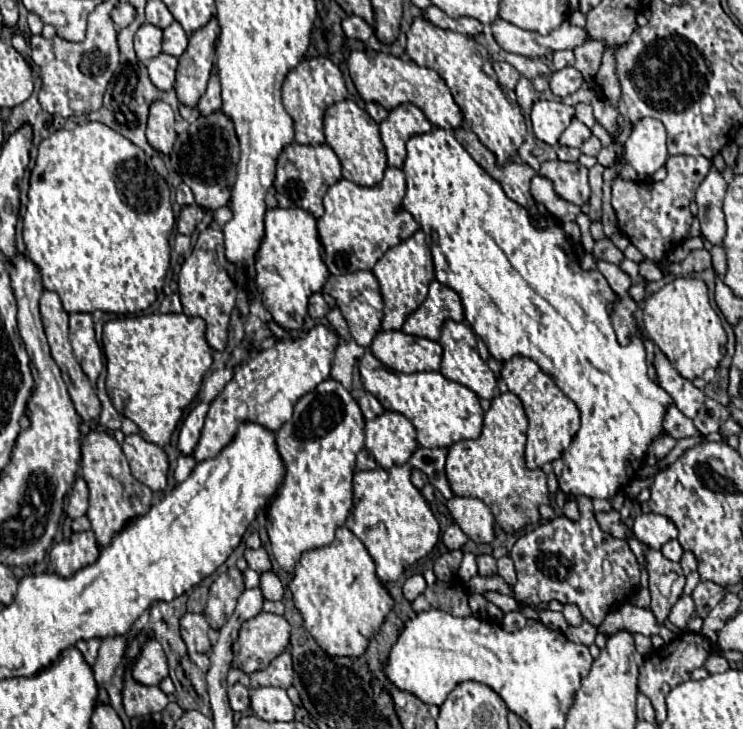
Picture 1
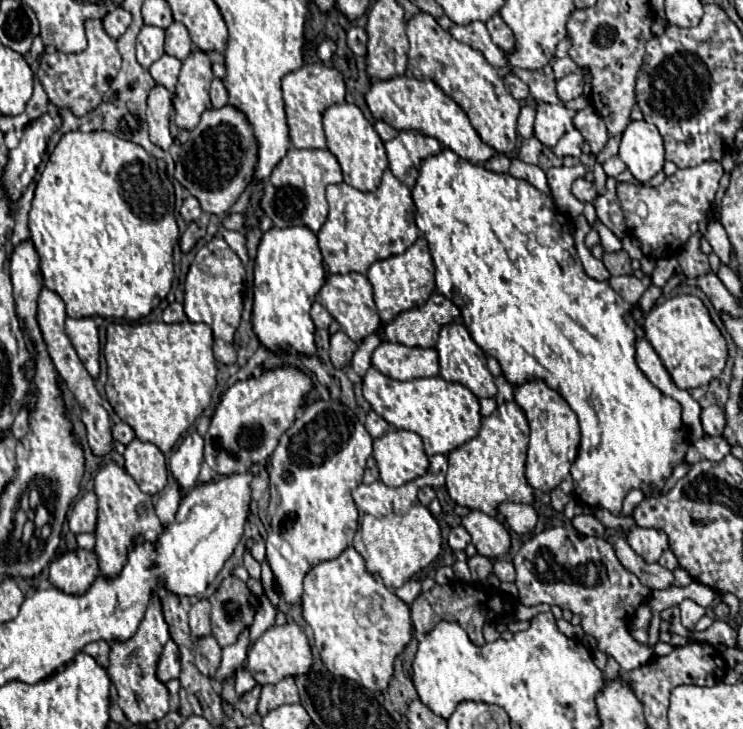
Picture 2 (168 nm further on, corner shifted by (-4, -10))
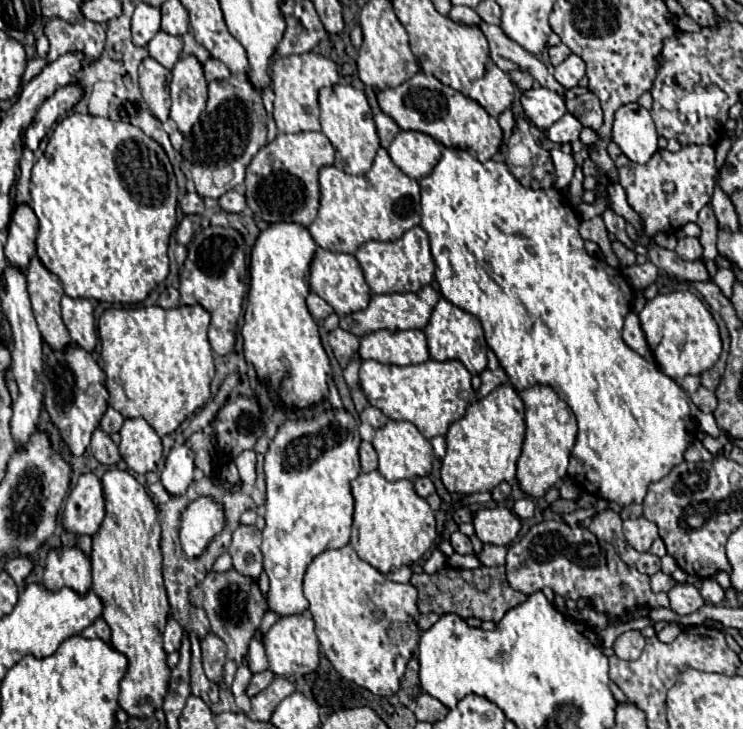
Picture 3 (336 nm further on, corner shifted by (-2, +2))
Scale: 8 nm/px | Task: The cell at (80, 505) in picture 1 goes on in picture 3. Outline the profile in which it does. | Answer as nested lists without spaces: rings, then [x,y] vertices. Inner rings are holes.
[[[81,474],[75,488],[69,492],[61,526],[75,536],[95,536],[105,516],[105,498],[101,480],[93,474]]]

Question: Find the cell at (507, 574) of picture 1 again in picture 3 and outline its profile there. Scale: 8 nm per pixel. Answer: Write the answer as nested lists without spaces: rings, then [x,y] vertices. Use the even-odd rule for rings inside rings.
[[[483,544],[483,550],[477,554],[477,558],[483,566],[499,566],[505,564],[505,554],[507,554],[507,546]]]

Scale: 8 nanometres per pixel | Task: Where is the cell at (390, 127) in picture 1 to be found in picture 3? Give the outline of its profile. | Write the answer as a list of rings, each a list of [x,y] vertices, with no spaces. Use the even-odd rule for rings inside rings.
[[[399,132],[387,148],[391,160],[411,178],[429,176],[439,162],[443,146],[423,132]]]

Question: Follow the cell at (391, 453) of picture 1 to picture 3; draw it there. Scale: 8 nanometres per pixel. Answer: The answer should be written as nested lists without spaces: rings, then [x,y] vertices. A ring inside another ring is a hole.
[[[389,420],[383,428],[375,430],[373,446],[375,446],[377,456],[379,456],[379,472],[389,482],[397,482],[397,480],[403,480],[403,478],[413,480],[417,476],[427,476],[431,472],[433,458],[435,458],[431,442],[411,422]]]

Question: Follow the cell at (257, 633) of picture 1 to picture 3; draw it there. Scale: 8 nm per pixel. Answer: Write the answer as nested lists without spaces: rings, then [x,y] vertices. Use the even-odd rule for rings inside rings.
[[[305,614],[285,616],[279,622],[275,622],[271,630],[263,636],[263,644],[269,660],[269,670],[275,672],[277,676],[305,676],[319,666],[321,656],[319,656],[319,640],[315,634],[315,622]]]

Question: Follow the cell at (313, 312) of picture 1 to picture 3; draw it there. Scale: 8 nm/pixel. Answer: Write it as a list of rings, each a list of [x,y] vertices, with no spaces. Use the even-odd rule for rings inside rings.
[[[309,294],[307,296],[307,308],[309,308],[309,312],[311,312],[311,316],[313,318],[327,318],[329,314],[333,314],[333,308],[323,300],[323,298],[319,298],[317,294]]]

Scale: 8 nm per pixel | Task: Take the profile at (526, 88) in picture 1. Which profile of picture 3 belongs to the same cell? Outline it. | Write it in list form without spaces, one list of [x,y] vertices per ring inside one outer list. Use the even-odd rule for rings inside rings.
[[[519,120],[513,136],[507,142],[505,164],[509,172],[525,186],[525,188],[553,188],[555,182],[555,166],[547,150],[543,150],[529,132],[529,122]]]

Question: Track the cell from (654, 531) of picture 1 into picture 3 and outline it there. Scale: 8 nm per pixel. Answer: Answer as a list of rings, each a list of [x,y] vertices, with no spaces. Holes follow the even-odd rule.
[[[635,518],[635,520],[625,520],[623,522],[623,534],[629,546],[633,546],[639,552],[647,552],[653,540],[659,536],[657,526],[649,522],[647,518]]]

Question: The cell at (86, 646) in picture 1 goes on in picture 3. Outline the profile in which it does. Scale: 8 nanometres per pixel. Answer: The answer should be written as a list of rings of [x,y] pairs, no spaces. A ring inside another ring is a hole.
[[[103,618],[95,620],[91,626],[87,626],[83,632],[81,632],[85,638],[101,638],[101,640],[109,640],[111,638],[111,628],[107,626],[107,622]]]

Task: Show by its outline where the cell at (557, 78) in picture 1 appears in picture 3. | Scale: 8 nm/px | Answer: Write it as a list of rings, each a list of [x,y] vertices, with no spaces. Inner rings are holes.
[[[571,54],[567,60],[563,60],[563,64],[555,66],[555,78],[565,88],[577,86],[583,76],[585,76],[585,62],[575,54]]]

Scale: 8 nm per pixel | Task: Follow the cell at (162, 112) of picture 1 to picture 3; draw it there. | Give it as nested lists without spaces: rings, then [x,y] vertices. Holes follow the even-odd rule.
[[[147,56],[139,64],[139,86],[143,92],[143,100],[149,104],[151,112],[161,122],[165,122],[169,118],[169,106],[171,106],[169,88],[167,88],[169,76],[171,76],[171,72],[167,68],[163,68],[151,56]]]

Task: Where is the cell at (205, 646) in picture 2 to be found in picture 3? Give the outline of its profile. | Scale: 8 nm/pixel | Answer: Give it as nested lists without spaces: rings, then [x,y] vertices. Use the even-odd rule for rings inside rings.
[[[207,634],[201,640],[203,650],[203,668],[211,682],[221,684],[223,682],[223,664],[225,664],[225,644],[215,634]]]

